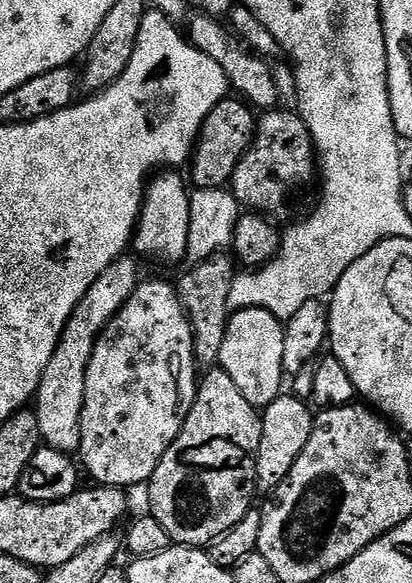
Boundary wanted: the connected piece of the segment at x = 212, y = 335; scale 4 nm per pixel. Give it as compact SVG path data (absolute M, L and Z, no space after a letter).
M222 252L214 254L212 258L206 259L205 262L200 262L194 265L189 271L190 274L185 274L181 279L176 279L175 285L177 295L183 304L183 308L189 317L189 323L193 329L193 343L195 344L195 356L197 357L197 365L201 368L213 368L221 361L221 353L223 352L223 344L227 336L227 328L229 327L229 319L231 311L227 304L227 296L231 296L231 284L235 277L235 262L228 253Z

